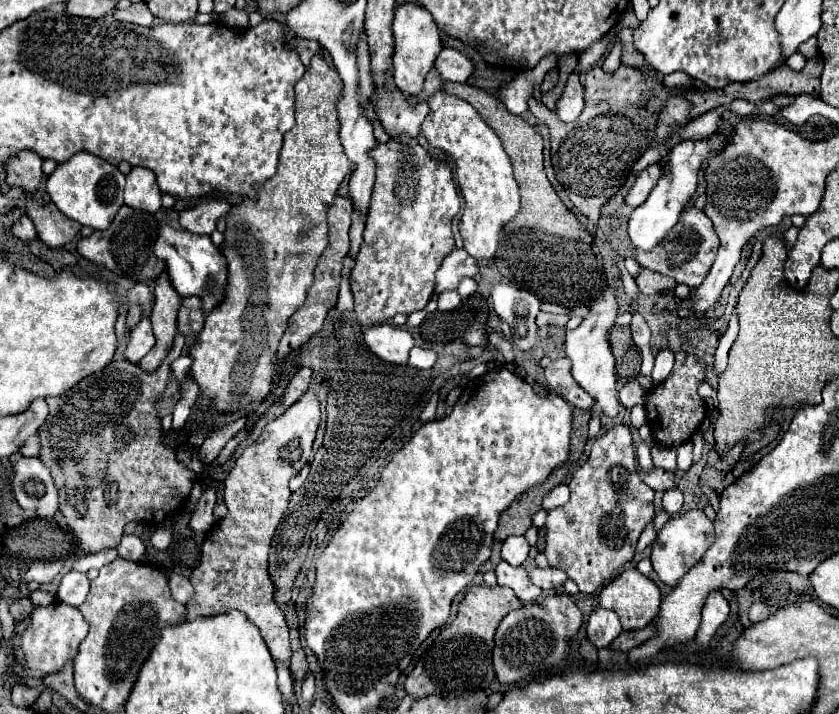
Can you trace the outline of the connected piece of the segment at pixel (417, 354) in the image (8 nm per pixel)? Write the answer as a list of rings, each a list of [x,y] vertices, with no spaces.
[[[414,347],[410,351],[410,359],[408,365],[416,367],[416,369],[430,369],[436,363],[437,354],[430,349],[422,349],[422,347]]]

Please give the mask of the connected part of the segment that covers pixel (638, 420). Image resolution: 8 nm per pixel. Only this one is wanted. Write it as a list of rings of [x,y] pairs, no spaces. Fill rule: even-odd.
[[[634,405],[634,407],[632,407],[632,415],[630,415],[630,419],[632,419],[632,425],[634,425],[636,429],[642,427],[642,425],[646,425],[646,423],[648,423],[646,407],[644,407],[644,405]]]

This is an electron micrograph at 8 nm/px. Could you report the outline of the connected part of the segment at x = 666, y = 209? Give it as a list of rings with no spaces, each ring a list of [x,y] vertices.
[[[714,133],[708,139],[700,139],[700,141],[680,141],[678,145],[674,145],[670,149],[670,173],[662,175],[656,189],[650,193],[650,197],[646,199],[646,203],[642,203],[640,207],[636,207],[630,215],[628,221],[628,237],[630,237],[630,247],[634,251],[652,251],[654,247],[658,247],[666,235],[672,231],[672,227],[678,223],[680,219],[680,211],[684,207],[684,203],[692,197],[696,183],[698,183],[698,171],[702,169],[702,165],[708,161],[708,157],[712,153],[718,153],[726,147],[728,137],[724,133]]]

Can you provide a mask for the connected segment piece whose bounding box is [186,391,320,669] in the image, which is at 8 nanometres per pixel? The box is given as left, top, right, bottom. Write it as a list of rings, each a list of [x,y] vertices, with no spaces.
[[[308,391],[304,399],[298,399],[280,417],[270,421],[256,443],[244,449],[224,481],[224,503],[228,507],[228,515],[210,529],[202,543],[200,565],[190,577],[194,597],[192,603],[188,603],[188,621],[238,609],[246,613],[254,625],[258,625],[272,657],[288,669],[292,657],[288,623],[274,601],[276,587],[268,571],[268,557],[272,553],[272,537],[282,523],[292,495],[288,481],[308,463],[318,423],[318,397],[314,391]]]

